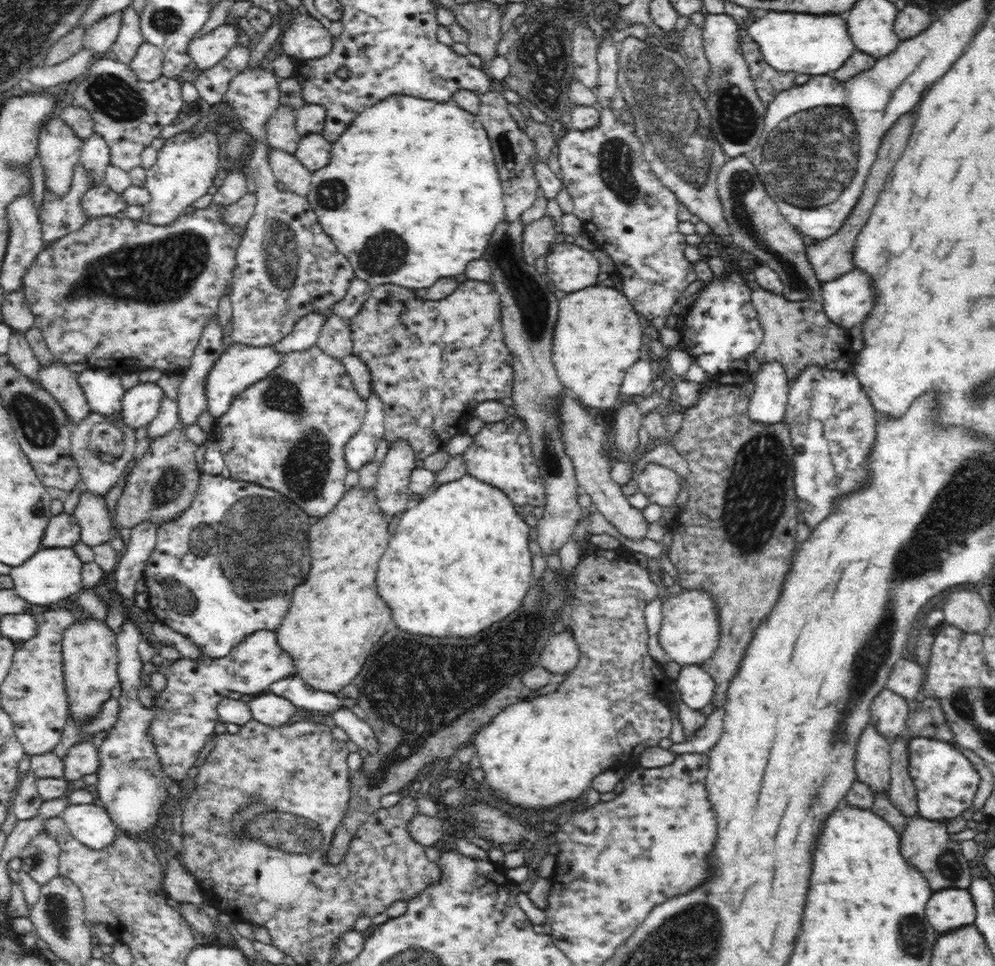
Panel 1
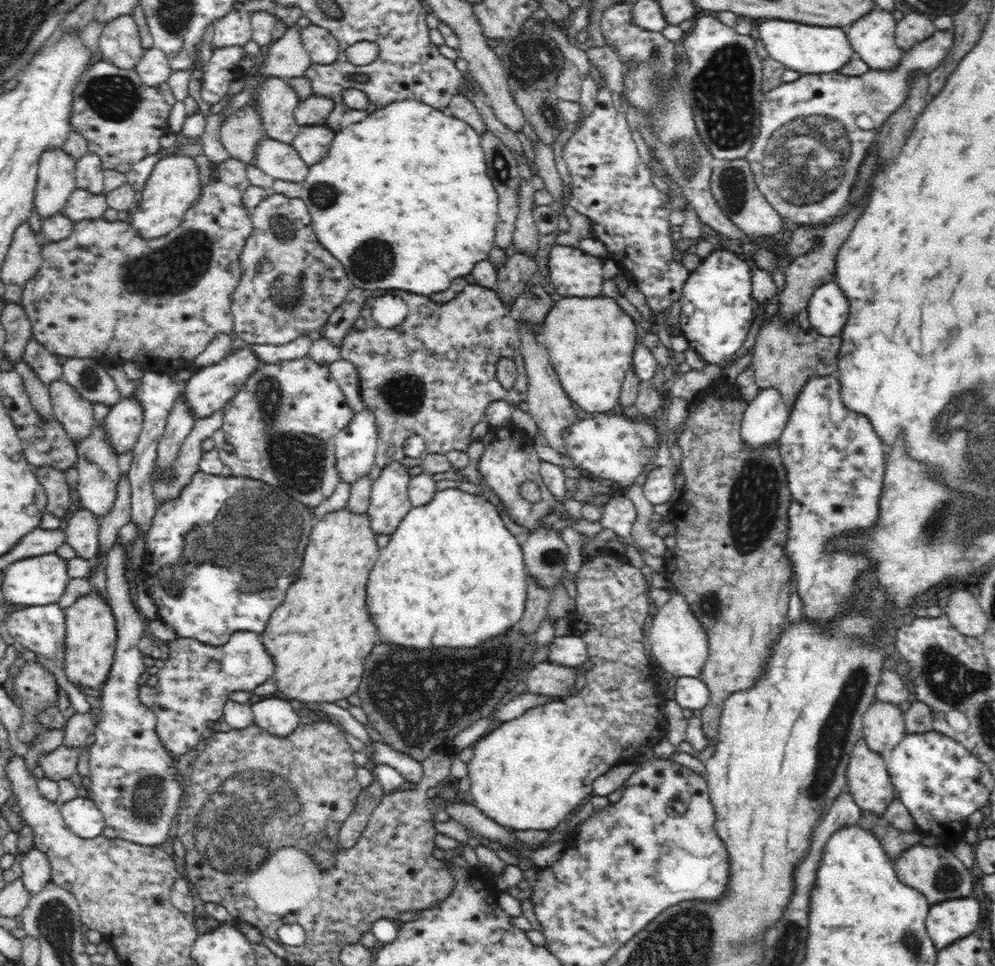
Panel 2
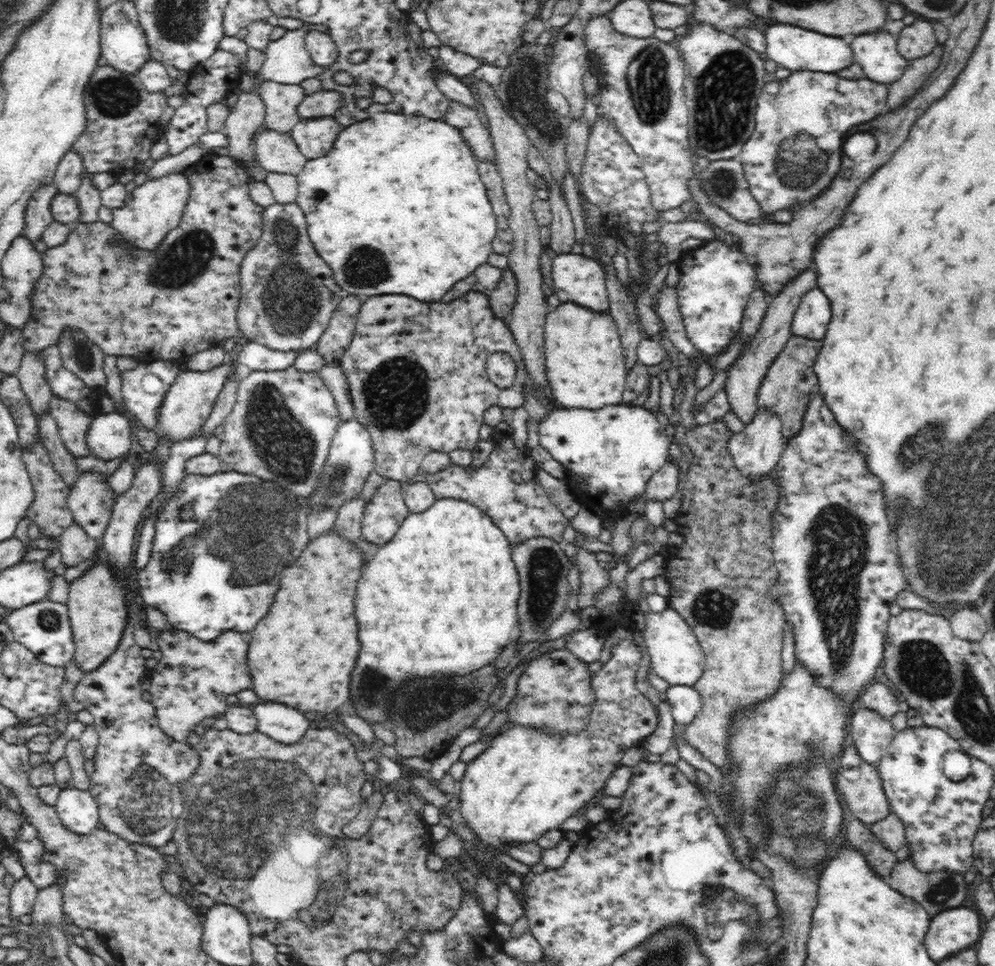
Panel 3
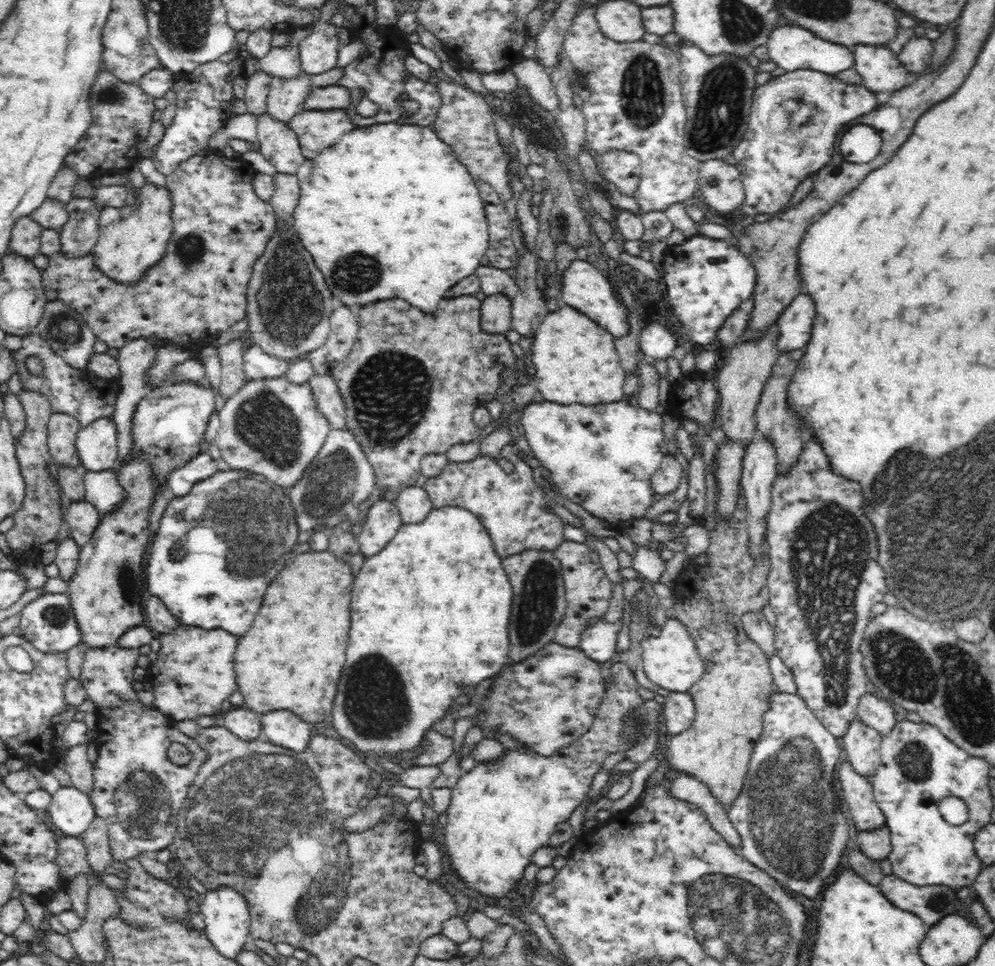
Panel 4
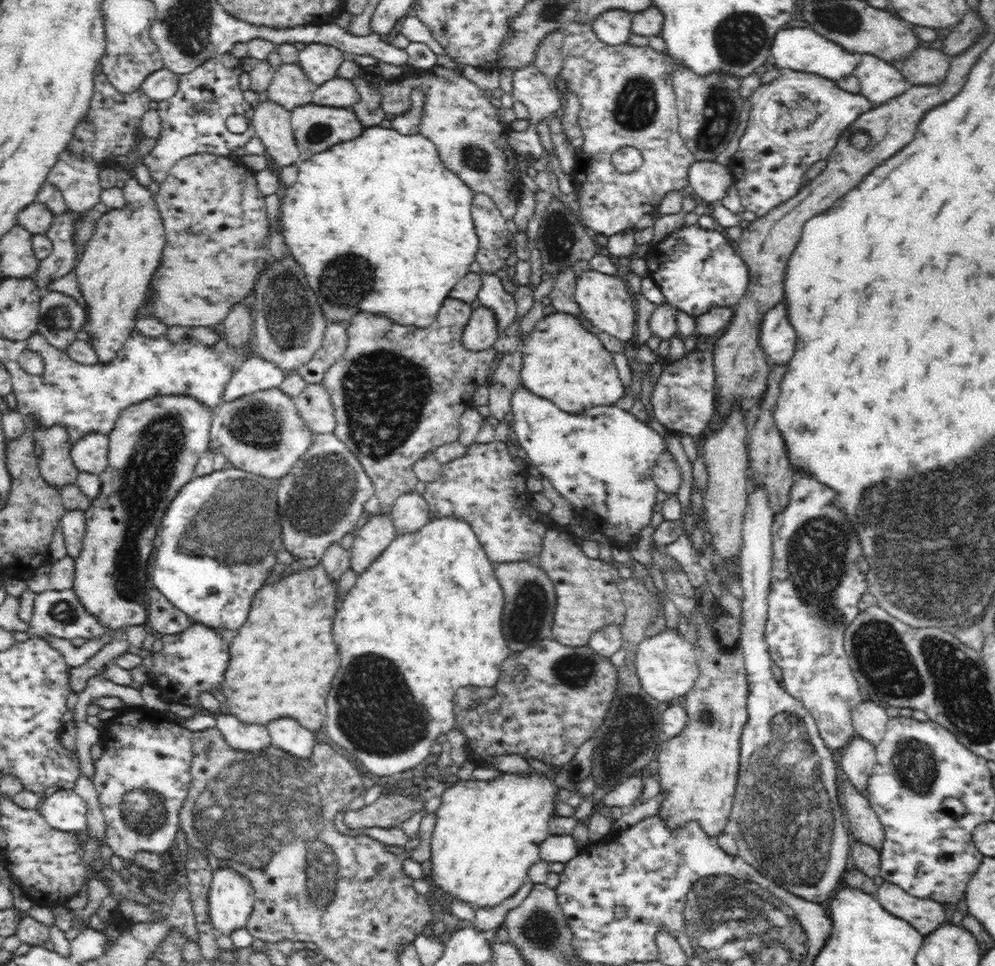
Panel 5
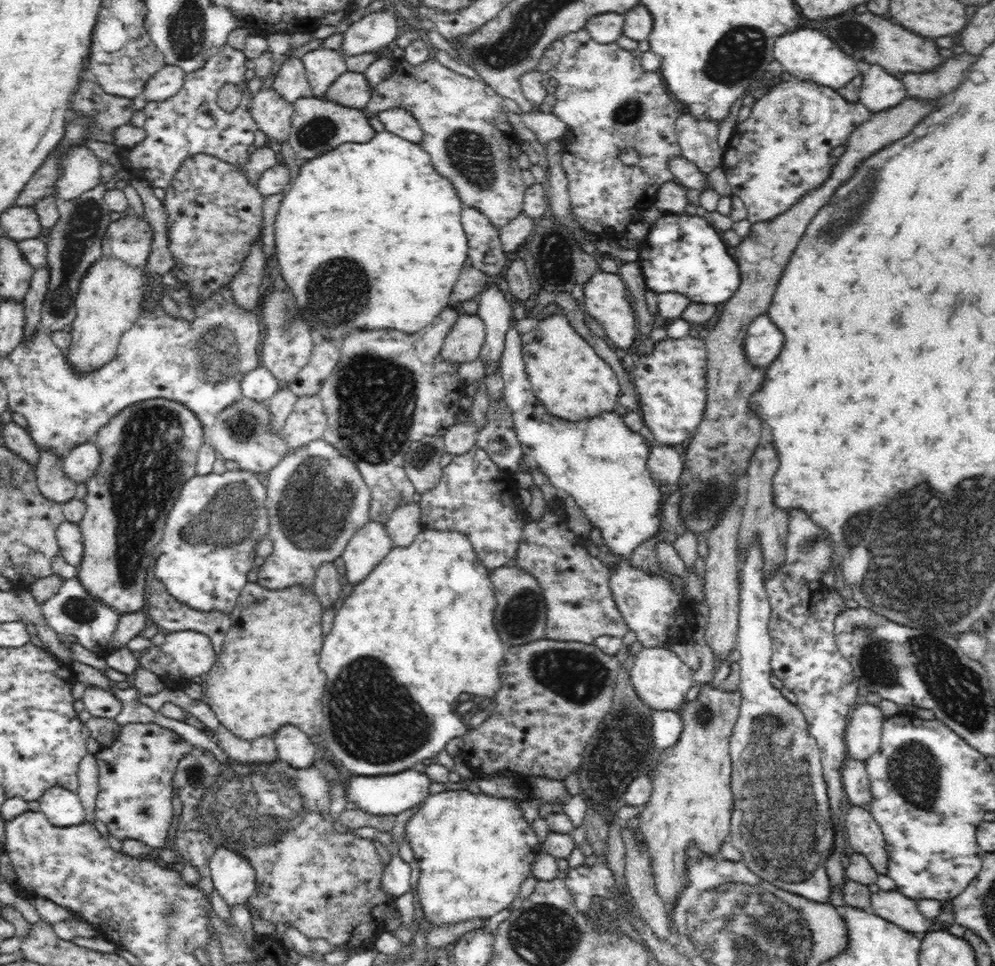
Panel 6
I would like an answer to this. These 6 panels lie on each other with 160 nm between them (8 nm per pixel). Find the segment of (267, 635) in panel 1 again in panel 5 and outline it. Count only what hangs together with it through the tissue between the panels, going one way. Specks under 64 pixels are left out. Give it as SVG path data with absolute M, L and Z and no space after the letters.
M195 622L192 626L188 626L184 632L174 635L161 635L160 639L163 642L163 648L159 652L151 652L153 666L149 672L150 684L159 688L161 696L166 698L167 704L181 703L188 706L193 706L201 711L198 696L202 692L210 690L210 688L217 688L219 690L220 683L224 678L226 666L230 660L229 644L224 642L220 633L212 630L202 623Z

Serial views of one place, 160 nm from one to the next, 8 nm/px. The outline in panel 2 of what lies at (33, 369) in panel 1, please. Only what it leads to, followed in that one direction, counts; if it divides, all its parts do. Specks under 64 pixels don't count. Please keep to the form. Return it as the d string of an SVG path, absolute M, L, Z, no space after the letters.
M23 359L18 360L13 368L22 376L23 386L28 392L29 399L35 411L43 420L54 420L55 414L49 396L49 387L42 385L37 374L23 361Z

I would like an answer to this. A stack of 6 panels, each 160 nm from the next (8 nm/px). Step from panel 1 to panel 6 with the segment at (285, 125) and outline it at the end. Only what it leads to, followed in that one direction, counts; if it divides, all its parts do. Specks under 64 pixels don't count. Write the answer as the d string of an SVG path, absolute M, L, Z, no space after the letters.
M291 57L287 59L276 73L272 88L293 103L296 99L312 97L303 59Z

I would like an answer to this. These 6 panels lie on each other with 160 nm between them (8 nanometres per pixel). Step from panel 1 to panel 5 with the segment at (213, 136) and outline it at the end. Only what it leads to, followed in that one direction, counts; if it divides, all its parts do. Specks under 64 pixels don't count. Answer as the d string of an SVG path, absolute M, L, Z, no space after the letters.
M125 177L120 184L128 206L100 209L96 230L75 266L80 292L90 315L82 336L92 345L100 363L114 360L134 331L137 313L146 299L153 275L162 264L166 246L163 220L153 195L134 177Z

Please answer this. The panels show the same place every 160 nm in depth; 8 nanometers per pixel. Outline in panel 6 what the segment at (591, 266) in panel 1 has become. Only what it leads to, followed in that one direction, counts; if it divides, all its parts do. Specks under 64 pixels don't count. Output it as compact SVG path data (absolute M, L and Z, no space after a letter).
M597 271L592 279L584 285L584 301L582 308L585 313L604 329L604 334L614 342L616 348L626 350L638 336L638 320L630 306L627 288L617 274Z

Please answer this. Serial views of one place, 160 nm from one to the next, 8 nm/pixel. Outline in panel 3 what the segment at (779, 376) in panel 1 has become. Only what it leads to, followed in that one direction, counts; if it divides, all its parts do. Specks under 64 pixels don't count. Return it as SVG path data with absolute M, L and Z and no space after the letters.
M758 408L756 416L750 424L735 435L732 435L727 442L727 449L733 456L733 463L740 473L751 480L760 480L766 474L774 473L775 466L786 448L787 440L784 438L780 419L765 408Z

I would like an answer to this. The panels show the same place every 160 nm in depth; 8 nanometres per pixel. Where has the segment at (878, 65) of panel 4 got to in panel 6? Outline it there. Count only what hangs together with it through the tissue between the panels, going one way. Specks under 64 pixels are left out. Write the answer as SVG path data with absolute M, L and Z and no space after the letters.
M877 64L862 73L862 80L859 101L873 113L894 108L908 97L904 83Z

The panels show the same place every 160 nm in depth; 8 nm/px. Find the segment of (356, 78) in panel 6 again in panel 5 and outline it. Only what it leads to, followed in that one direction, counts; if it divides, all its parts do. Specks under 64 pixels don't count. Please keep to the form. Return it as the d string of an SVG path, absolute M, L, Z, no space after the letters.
M338 76L324 82L312 92L312 103L350 109L356 102L360 102L360 93L351 80Z

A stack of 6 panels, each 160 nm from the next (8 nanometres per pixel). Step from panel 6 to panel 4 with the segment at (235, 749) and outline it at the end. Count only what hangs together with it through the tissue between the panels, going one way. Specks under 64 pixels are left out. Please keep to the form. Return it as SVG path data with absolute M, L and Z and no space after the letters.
M239 706L221 715L224 718L224 727L240 740L250 741L262 738L260 714Z

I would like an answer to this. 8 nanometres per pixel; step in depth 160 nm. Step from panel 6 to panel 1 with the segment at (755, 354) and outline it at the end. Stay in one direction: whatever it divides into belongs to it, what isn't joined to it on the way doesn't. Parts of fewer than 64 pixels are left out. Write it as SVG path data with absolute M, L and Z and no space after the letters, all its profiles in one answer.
M855 268L837 280L824 283L821 295L826 317L846 329L861 324L874 308L874 288L870 278Z

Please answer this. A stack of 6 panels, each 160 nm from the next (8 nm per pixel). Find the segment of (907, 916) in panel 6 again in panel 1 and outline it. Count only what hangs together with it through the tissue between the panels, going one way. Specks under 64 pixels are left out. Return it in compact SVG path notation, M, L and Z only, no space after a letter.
M919 814L906 820L906 828L902 832L900 855L908 865L916 868L923 876L932 892L938 890L948 890L948 888L963 888L969 890L972 882L972 872L969 868L969 862L966 861L960 849L960 843L948 839L948 830L946 829L948 821L935 820L932 818L922 818Z

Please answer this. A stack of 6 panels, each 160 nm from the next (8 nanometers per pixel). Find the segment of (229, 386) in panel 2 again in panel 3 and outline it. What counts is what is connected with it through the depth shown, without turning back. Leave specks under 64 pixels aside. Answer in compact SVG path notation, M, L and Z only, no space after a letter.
M230 361L206 372L190 369L182 371L160 405L156 423L157 434L172 443L195 437L196 432L202 428L205 420L210 416L214 403L220 396L228 376L236 373L235 366L236 361Z

